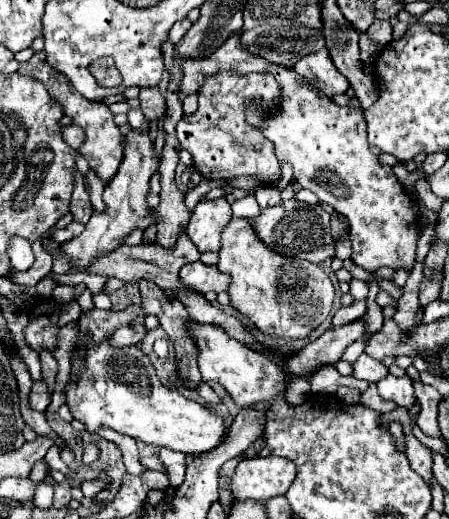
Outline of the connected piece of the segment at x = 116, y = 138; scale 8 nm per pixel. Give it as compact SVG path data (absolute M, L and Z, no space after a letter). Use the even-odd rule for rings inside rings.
M36 52L28 62L22 62L20 68L18 68L20 74L24 76L32 76L36 80L40 80L44 86L48 86L48 92L62 104L62 110L64 114L72 116L74 118L74 124L82 126L86 130L86 142L80 146L80 154L88 160L90 168L96 172L96 176L108 184L114 174L118 172L118 166L122 162L122 156L124 156L124 150L122 150L122 132L118 130L118 126L114 124L114 116L112 112L108 110L106 104L100 104L100 102L92 102L88 98L84 98L80 92L76 92L68 78L64 78L60 72L52 70L46 62L44 62L44 52Z

